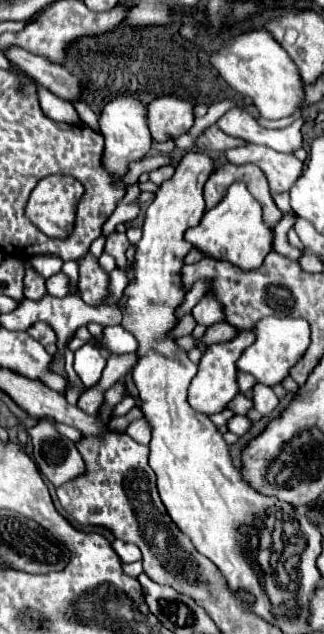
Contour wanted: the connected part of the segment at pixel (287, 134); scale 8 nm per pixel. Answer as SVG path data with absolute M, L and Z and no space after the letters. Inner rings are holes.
M232 107L216 121L216 125L230 137L236 137L254 145L266 145L282 153L292 153L294 149L302 147L302 135L300 135L302 119L296 119L286 129L272 131L272 129L260 127L258 121L248 111L240 107Z

